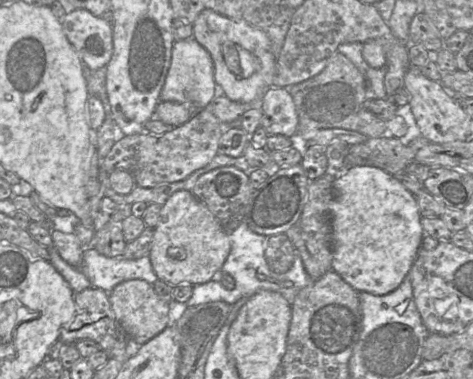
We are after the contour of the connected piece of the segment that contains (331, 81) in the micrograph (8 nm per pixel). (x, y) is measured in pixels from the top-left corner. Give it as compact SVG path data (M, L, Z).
M339 52L332 55L326 67L316 76L284 88L293 98L299 120L296 133L304 142L312 140L321 129L341 128L361 133L368 138L382 137L387 130L386 121L364 108L366 100L364 76Z

